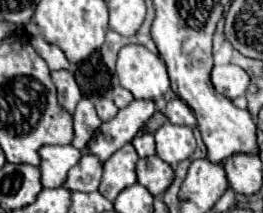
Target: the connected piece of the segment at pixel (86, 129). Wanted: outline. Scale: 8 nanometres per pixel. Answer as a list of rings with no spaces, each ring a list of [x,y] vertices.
[[[80,99],[76,111],[74,111],[74,141],[72,145],[80,151],[86,149],[88,141],[92,139],[92,135],[98,131],[98,127],[102,125],[100,117],[96,115],[96,109],[92,105],[90,99]]]

